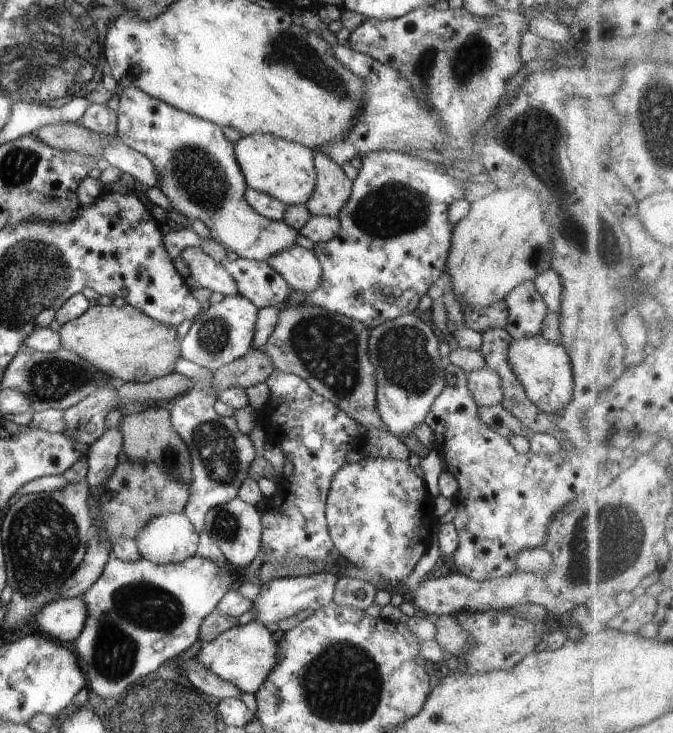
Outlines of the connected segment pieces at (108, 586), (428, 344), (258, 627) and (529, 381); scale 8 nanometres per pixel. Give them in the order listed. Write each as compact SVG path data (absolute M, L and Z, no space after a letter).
M111 556L102 574L92 586L81 594L86 602L86 624L80 636L72 643L78 664L86 676L87 688L101 700L118 700L124 690L164 664L170 658L185 653L199 639L200 626L204 618L217 607L228 590L239 583L238 570L218 568L216 562L193 556L184 562L158 566L145 558L126 562Z
M412 313L370 329L368 356L375 366L377 411L394 436L413 434L446 384L448 360L439 355L438 344L431 326Z
M250 622L242 626L232 627L220 633L218 638L212 642L202 644L196 660L222 680L230 682L239 688L241 692L246 692L255 696L256 692L262 688L264 680L268 678L270 670L278 662L278 643L274 641L274 633L270 632L264 624Z
M542 334L528 336L528 338L513 339L508 346L508 362L512 372L523 384L528 398L542 410L542 412L562 412L564 406L572 398L574 375L570 357L566 349L556 342L546 340Z

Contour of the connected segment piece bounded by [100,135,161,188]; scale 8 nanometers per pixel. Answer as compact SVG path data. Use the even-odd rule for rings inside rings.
M114 135L114 144L104 150L100 159L106 159L110 166L119 168L124 174L132 176L134 180L149 186L156 187L158 180L161 180L161 174L154 168L154 164L148 160L144 154L132 150L129 146L122 143L122 140Z

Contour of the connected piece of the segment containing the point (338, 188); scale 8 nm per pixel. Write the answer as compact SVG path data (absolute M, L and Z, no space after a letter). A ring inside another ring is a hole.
M323 151L315 152L314 164L316 169L315 190L312 196L305 202L306 208L308 208L311 215L337 217L338 213L344 208L348 198L350 198L353 181L344 174L342 167Z

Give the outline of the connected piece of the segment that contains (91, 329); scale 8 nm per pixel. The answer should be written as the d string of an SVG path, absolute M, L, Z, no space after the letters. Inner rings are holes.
M111 305L90 306L80 318L66 322L58 331L62 349L76 352L88 364L104 372L106 376L120 378L126 382L150 382L154 378L165 377L176 371L176 360L180 360L178 326L166 326L141 310L130 305L121 307Z

